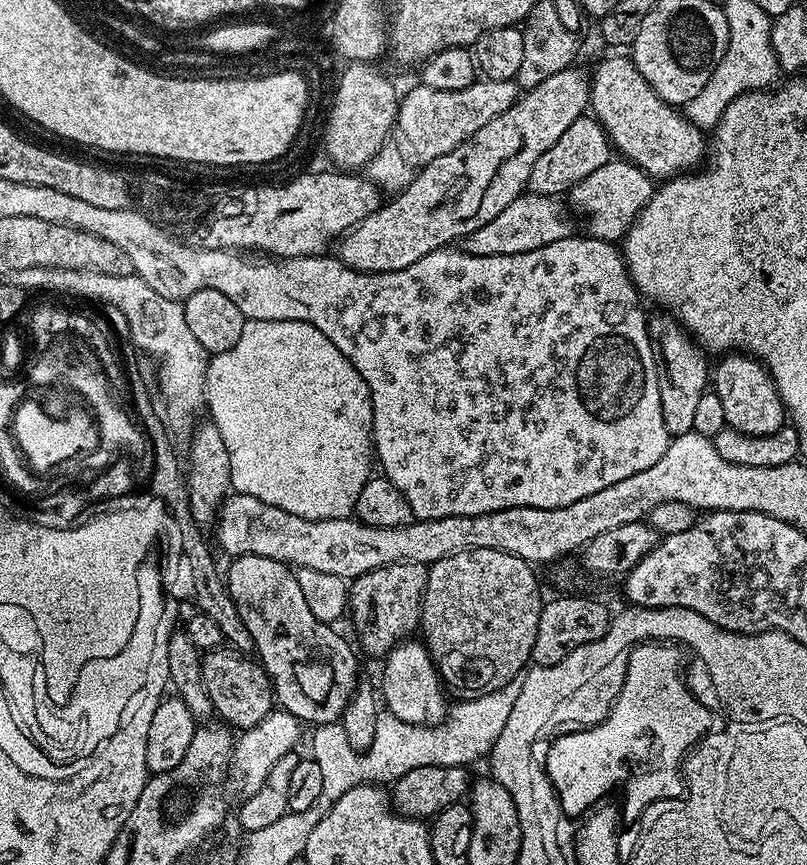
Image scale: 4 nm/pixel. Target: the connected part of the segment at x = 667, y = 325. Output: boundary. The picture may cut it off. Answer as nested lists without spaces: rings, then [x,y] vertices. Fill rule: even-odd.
[[[664,316],[651,321],[650,332],[653,337],[658,338],[658,360],[662,365],[659,369],[662,420],[666,422],[669,437],[673,437],[692,431],[698,398],[710,384],[710,364],[708,368],[709,357],[705,349],[675,319]]]

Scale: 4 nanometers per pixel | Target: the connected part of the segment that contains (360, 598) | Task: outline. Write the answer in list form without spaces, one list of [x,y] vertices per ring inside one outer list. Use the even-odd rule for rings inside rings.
[[[402,562],[370,570],[351,581],[348,590],[348,612],[356,627],[358,648],[368,656],[383,658],[409,634],[420,628],[420,606],[424,603],[424,591],[428,581],[425,565]]]

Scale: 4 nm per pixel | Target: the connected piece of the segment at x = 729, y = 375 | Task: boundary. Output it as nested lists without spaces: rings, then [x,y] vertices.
[[[728,354],[714,368],[714,390],[722,398],[727,427],[751,436],[774,434],[785,427],[786,409],[771,372],[754,356]]]

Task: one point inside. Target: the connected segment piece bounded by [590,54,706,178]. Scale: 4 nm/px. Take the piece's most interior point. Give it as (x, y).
(657, 136)

